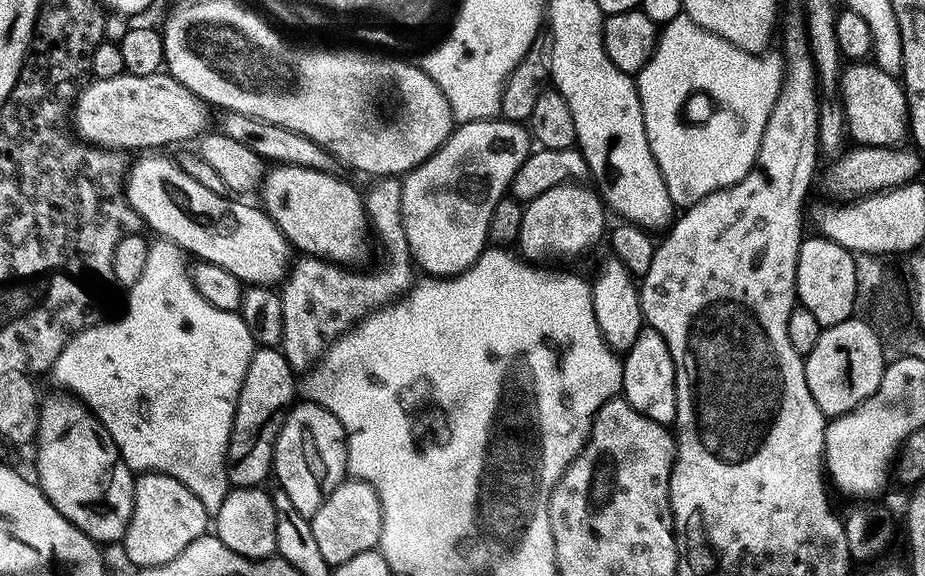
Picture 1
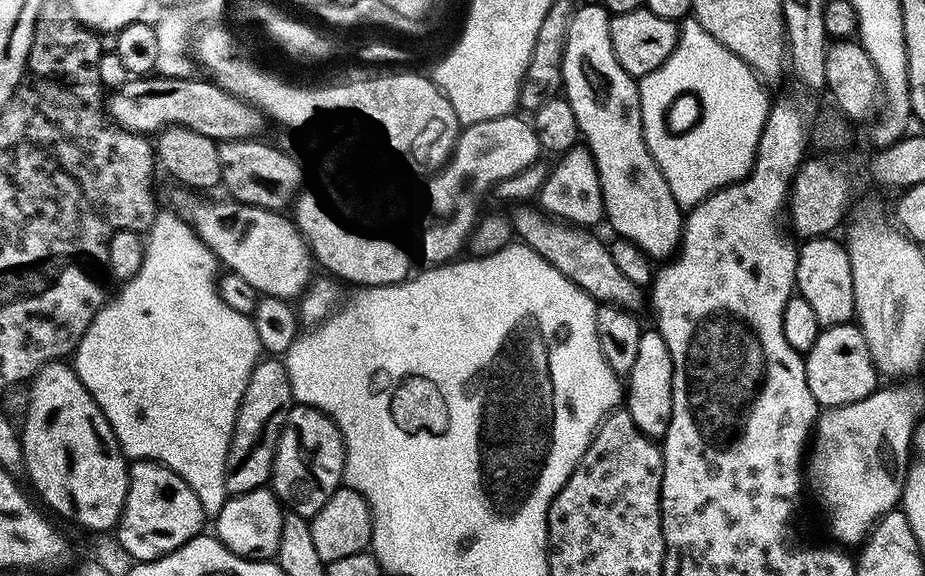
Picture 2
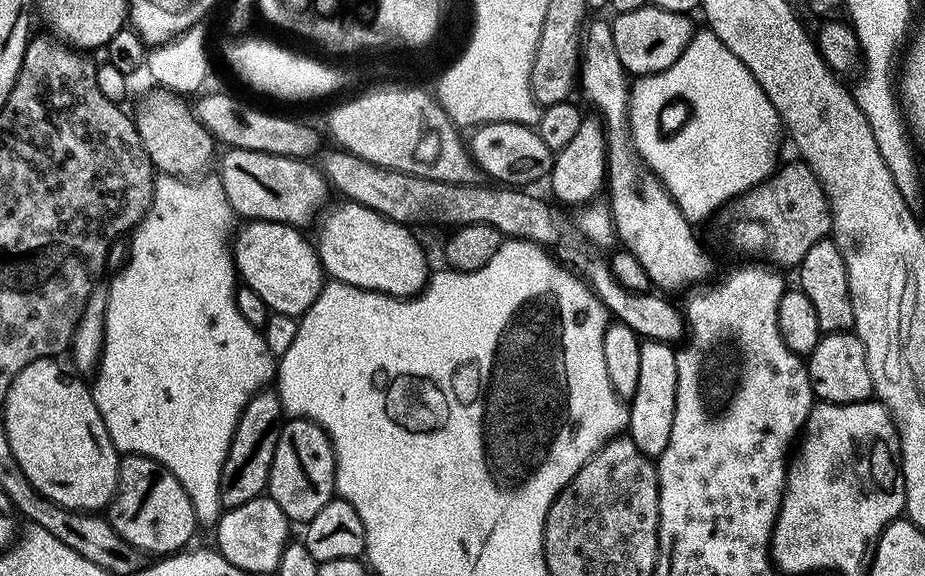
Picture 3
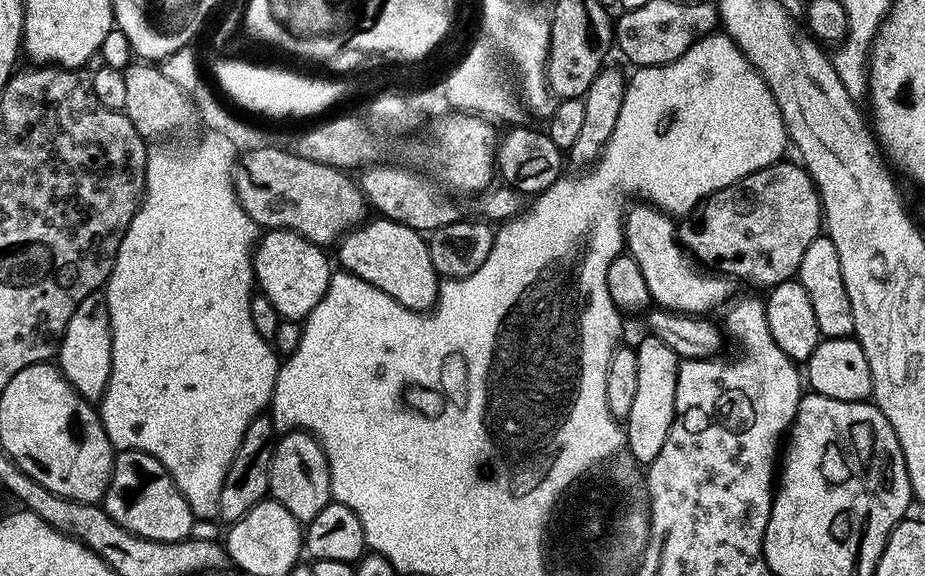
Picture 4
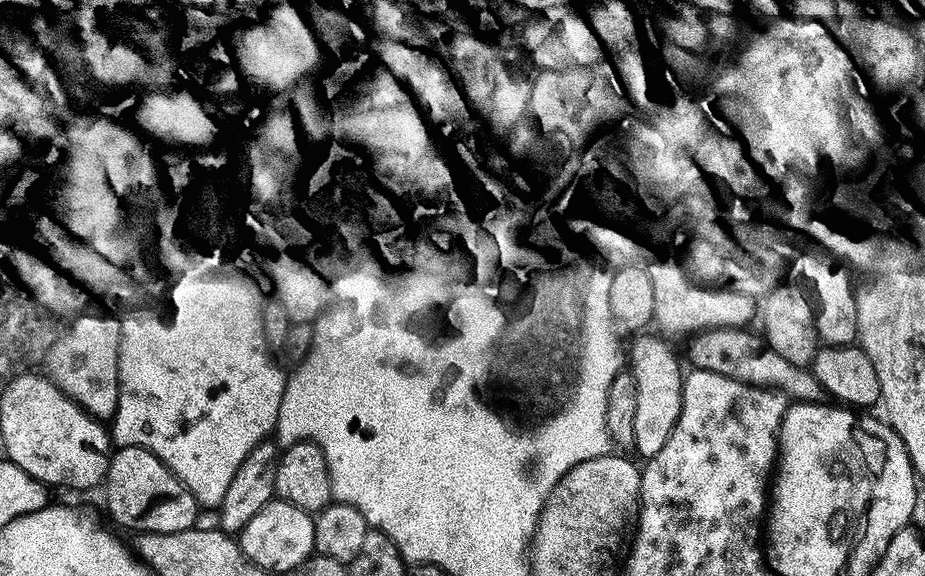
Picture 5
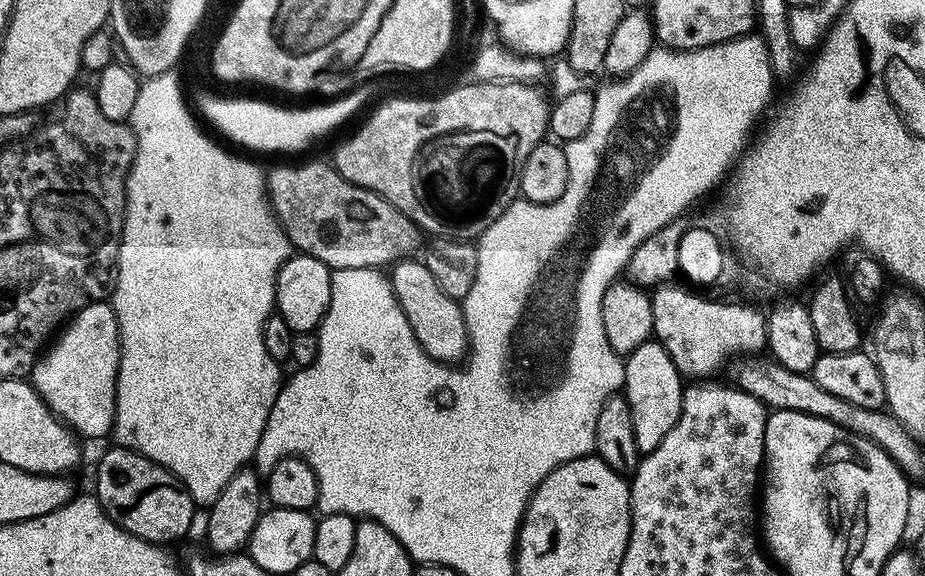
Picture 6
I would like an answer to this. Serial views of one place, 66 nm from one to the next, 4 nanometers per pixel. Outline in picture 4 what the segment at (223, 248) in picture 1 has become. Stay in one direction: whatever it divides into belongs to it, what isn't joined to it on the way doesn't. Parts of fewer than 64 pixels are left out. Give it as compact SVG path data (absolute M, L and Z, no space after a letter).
M284 228L265 231L259 237L254 248L254 280L262 295L274 302L281 318L303 321L322 302L334 271L324 252L321 245Z

